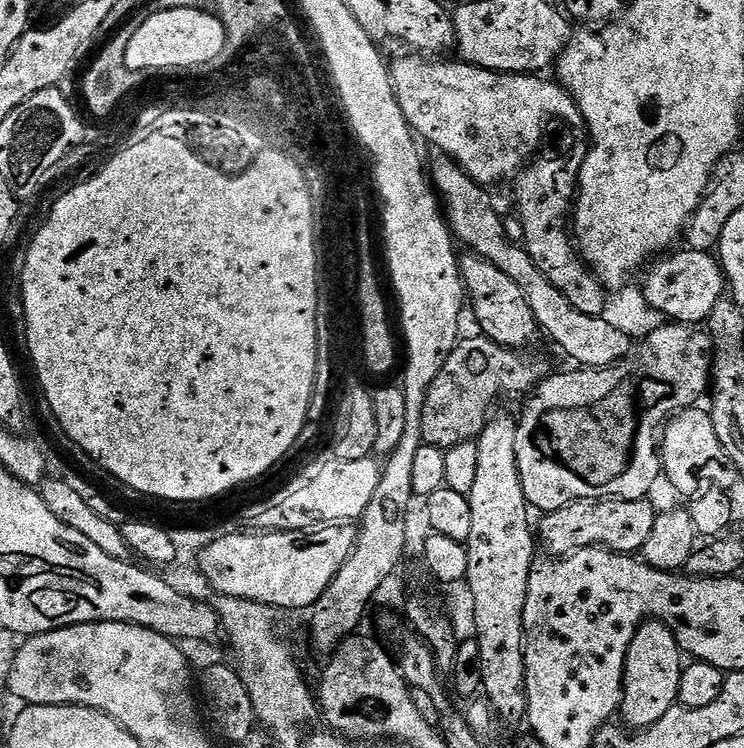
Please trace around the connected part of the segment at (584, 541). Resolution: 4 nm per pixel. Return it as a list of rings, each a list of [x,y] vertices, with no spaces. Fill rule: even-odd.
[[[651,499],[642,500],[579,500],[568,504],[565,508],[559,508],[547,513],[544,520],[538,524],[538,540],[541,545],[549,548],[553,557],[569,556],[571,552],[577,552],[583,548],[611,548],[613,552],[636,554],[650,538],[650,530],[654,530],[654,522],[658,515],[658,508],[651,504]]]

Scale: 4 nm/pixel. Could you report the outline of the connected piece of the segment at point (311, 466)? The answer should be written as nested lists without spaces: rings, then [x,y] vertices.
[[[329,455],[328,460],[312,460],[289,484],[284,484],[273,496],[252,504],[244,512],[243,527],[258,532],[310,532],[313,528],[323,528],[330,524],[352,524],[364,515],[366,506],[370,506],[370,497],[374,494],[382,478],[382,464],[375,455],[358,458],[358,462],[346,462],[346,458]]]

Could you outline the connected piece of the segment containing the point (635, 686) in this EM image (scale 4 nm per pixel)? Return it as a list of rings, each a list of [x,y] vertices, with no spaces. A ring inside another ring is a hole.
[[[649,618],[641,623],[634,638],[628,642],[624,663],[624,697],[619,715],[629,729],[639,730],[654,726],[666,710],[678,703],[678,682],[682,678],[682,651],[670,626],[659,618]]]

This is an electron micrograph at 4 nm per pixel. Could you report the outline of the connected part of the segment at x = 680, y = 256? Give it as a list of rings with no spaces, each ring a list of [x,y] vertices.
[[[683,251],[661,255],[647,269],[648,277],[642,283],[642,289],[649,306],[664,313],[669,321],[700,326],[725,295],[726,277],[719,259],[712,252]]]

